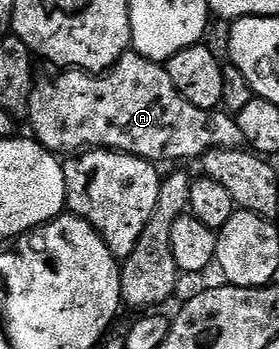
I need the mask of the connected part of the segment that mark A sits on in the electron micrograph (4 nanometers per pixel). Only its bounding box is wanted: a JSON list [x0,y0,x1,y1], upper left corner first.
[27,53,245,165]

